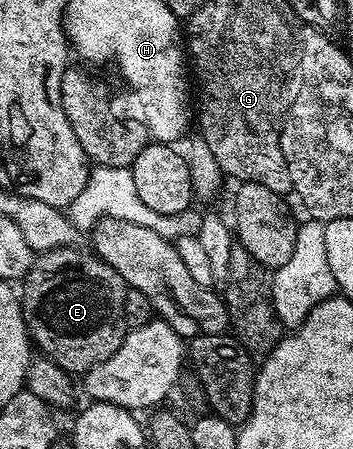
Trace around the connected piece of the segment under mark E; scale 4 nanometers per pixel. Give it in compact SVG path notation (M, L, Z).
M73 247L52 249L49 253L39 254L29 267L28 276L22 281L22 308L29 338L43 356L73 375L83 375L89 369L98 367L98 363L110 359L110 355L122 347L126 332L126 286L122 275L118 275L118 271L114 271L114 267L96 256L95 252L83 253L82 250Z

